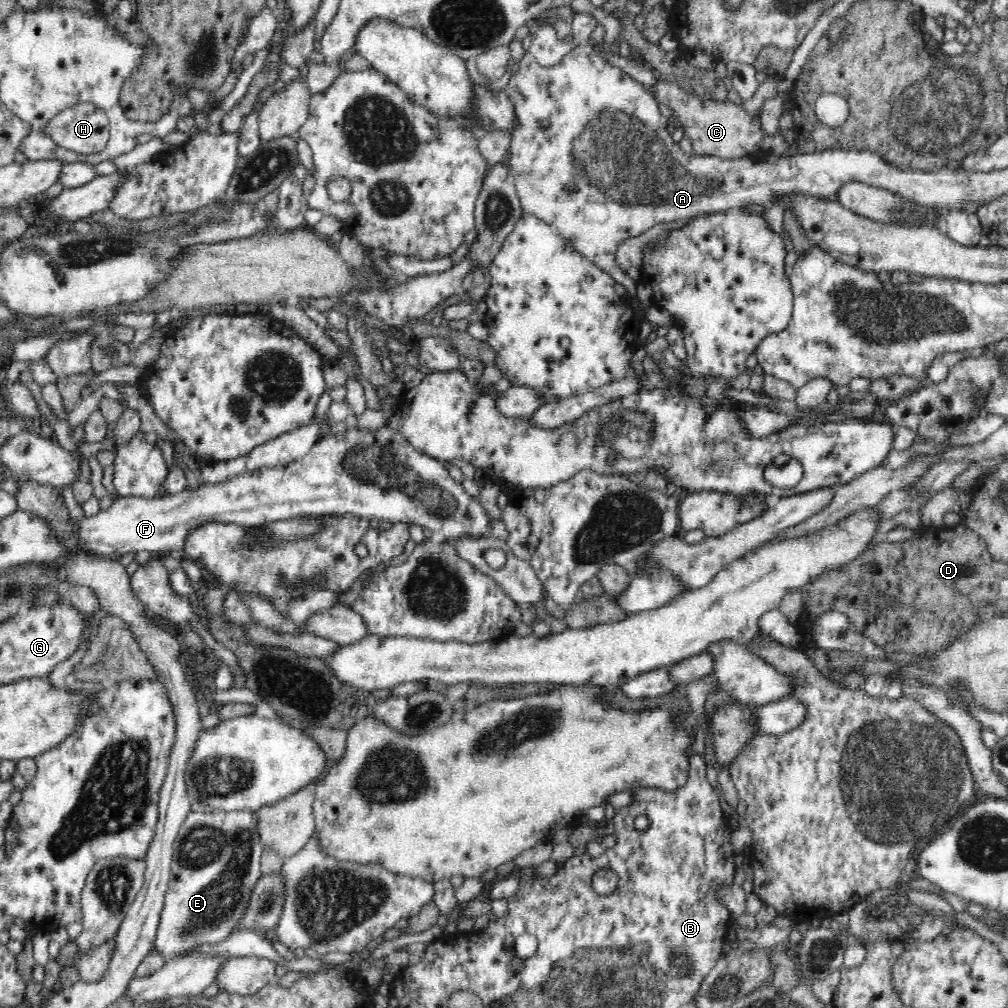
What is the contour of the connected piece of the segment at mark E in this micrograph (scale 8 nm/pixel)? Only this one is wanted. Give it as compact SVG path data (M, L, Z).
M190 811L183 820L172 852L170 884L163 897L162 912L155 933L154 952L174 958L192 951L196 945L214 944L236 932L244 920L252 890L260 880L263 845L258 834L258 815L254 811Z

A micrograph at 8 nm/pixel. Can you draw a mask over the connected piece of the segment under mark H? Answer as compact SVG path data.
M79 103L52 118L48 134L63 149L94 156L107 148L110 128L104 110L94 104Z

